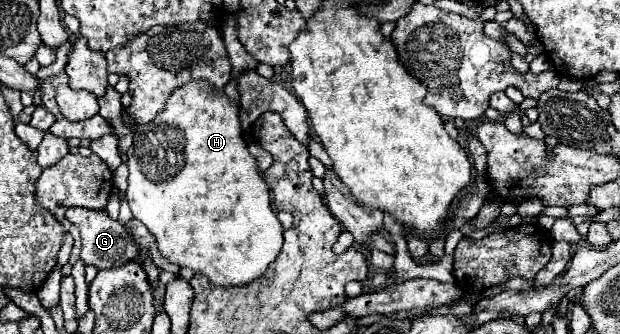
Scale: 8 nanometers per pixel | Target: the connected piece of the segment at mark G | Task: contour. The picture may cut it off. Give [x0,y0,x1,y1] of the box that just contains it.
[66,206,138,268]

